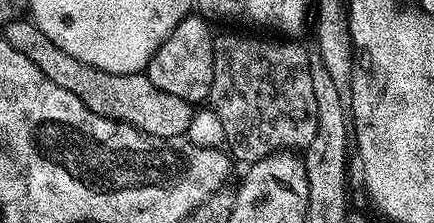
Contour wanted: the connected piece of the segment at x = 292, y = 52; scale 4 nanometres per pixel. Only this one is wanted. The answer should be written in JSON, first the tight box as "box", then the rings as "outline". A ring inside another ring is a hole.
{"box":[209,35,317,165],"outline":[[[219,35],[215,41],[213,49],[213,85],[211,86],[211,94],[209,96],[209,106],[212,111],[217,113],[217,117],[221,117],[221,125],[225,129],[225,137],[227,138],[225,147],[228,152],[236,160],[239,159],[243,165],[250,165],[269,158],[271,155],[280,153],[291,153],[296,150],[295,146],[306,145],[310,143],[312,132],[307,131],[303,127],[299,127],[299,119],[308,119],[314,121],[317,117],[317,97],[313,97],[313,77],[309,77],[309,57],[307,56],[307,47],[304,44],[295,42],[299,41],[284,41],[279,37],[267,37],[271,39],[254,39],[251,35]]]}

